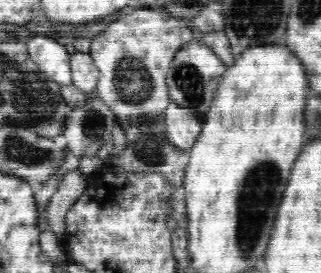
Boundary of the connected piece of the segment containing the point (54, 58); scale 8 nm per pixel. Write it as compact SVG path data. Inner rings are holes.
M30 36L27 49L30 58L46 76L59 85L72 84L71 54L66 51L64 42L44 36Z

